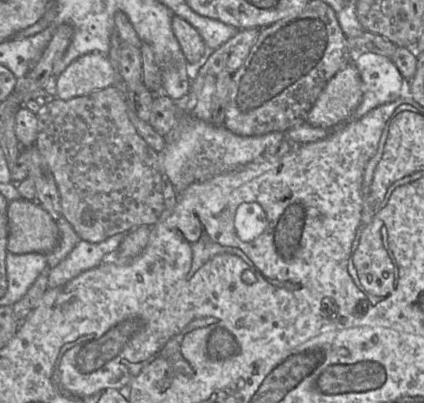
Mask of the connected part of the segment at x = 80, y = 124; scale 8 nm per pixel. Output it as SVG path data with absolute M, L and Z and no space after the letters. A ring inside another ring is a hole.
M119 73L118 82L114 86L69 100L54 98L40 109L37 119L34 146L47 162L56 181L61 215L81 240L101 242L139 226L152 227L167 216L163 196L165 178L160 167L160 154L143 140L131 122L126 87Z

